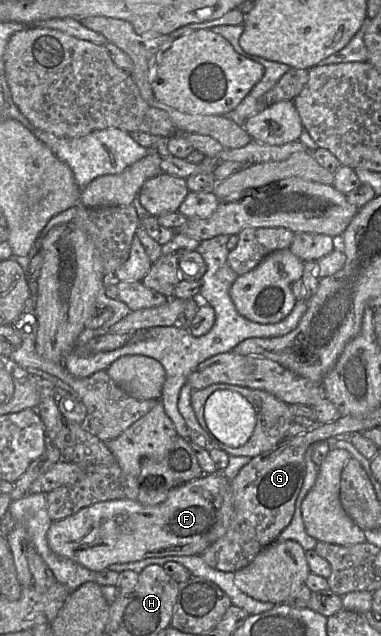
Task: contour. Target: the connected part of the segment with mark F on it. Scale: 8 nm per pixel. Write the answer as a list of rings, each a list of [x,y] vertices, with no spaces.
[[[221,472],[202,475],[170,490],[162,503],[146,506],[137,500],[108,500],[53,521],[47,532],[51,550],[99,572],[111,564],[152,557],[201,555],[227,531],[233,512],[230,480]]]

